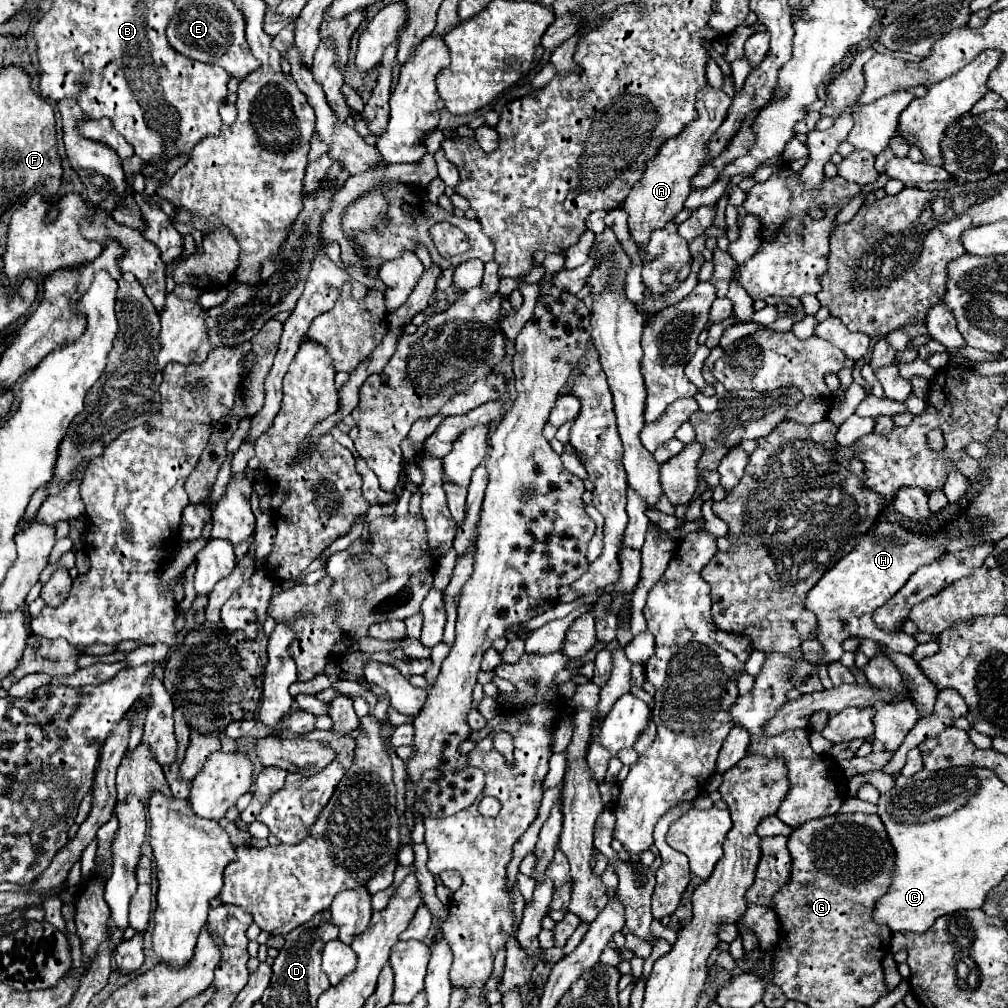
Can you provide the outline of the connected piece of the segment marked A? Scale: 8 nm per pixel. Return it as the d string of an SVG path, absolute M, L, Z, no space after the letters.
M710 86L704 88L700 94L702 98L698 98L698 104L696 104L698 118L690 122L676 138L670 138L668 142L662 144L658 156L648 162L642 180L632 188L632 192L624 200L624 210L630 214L628 228L630 228L632 238L638 242L642 256L644 256L644 246L648 244L652 230L662 228L666 222L674 220L676 214L684 208L684 200L688 198L692 190L690 180L700 170L704 160L708 158L706 144L712 132L724 122L728 106L732 104L732 100L722 90L714 90Z

